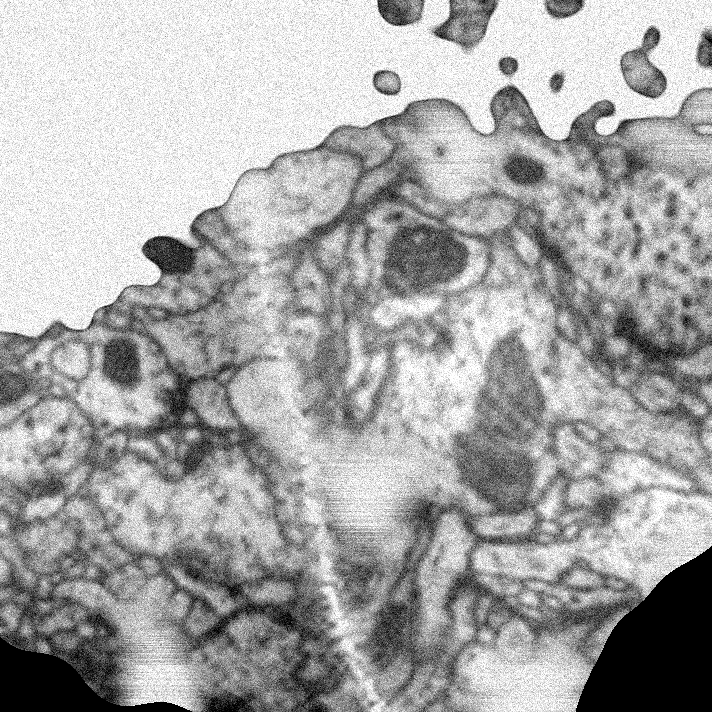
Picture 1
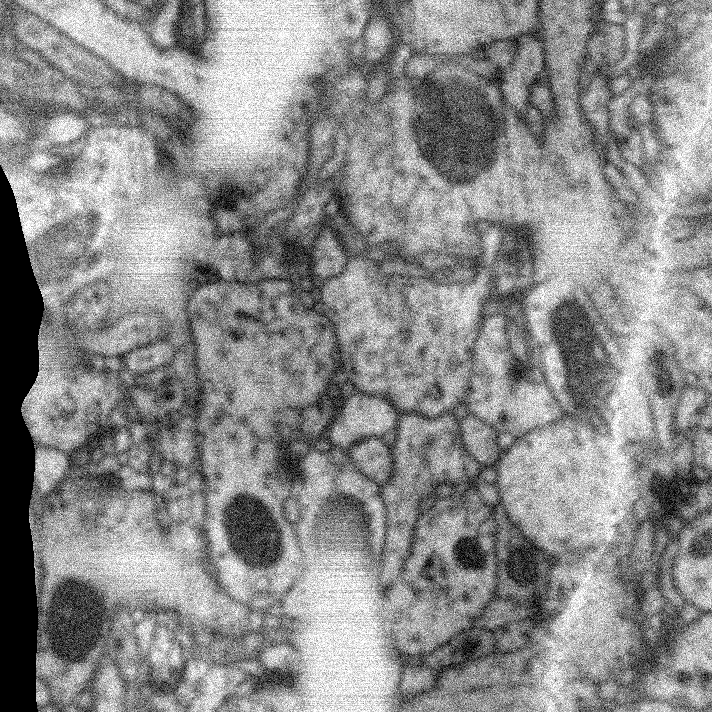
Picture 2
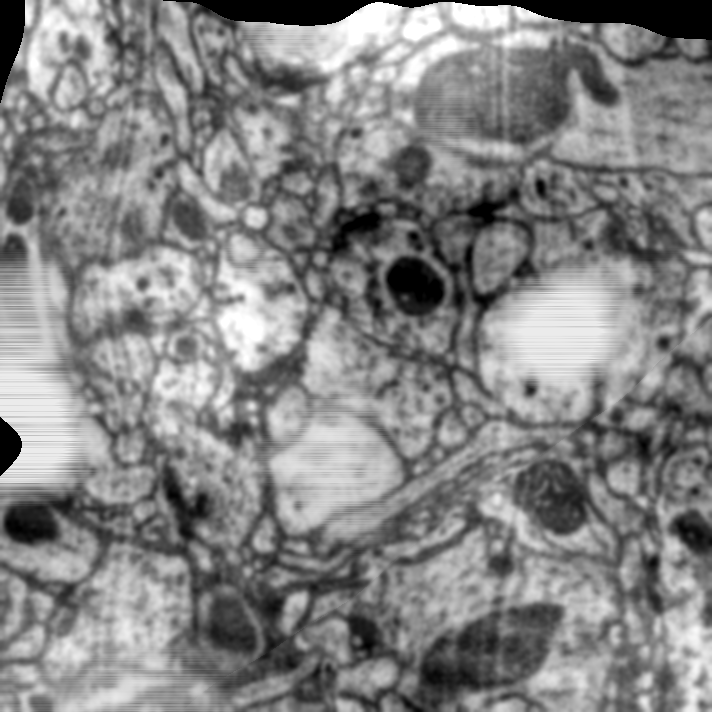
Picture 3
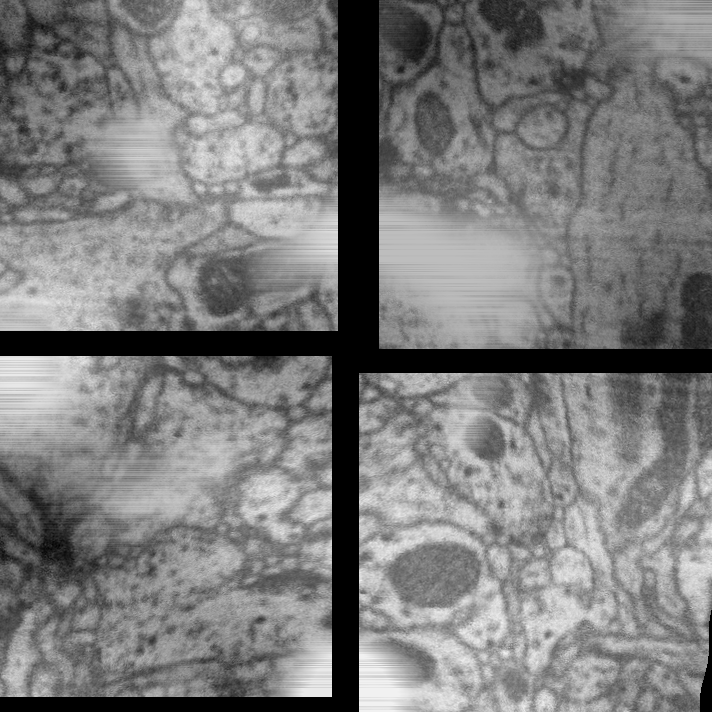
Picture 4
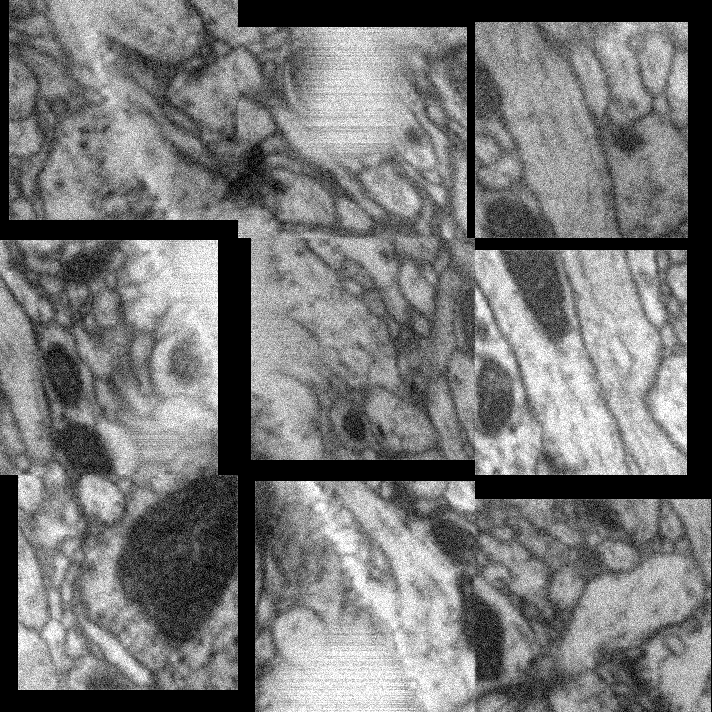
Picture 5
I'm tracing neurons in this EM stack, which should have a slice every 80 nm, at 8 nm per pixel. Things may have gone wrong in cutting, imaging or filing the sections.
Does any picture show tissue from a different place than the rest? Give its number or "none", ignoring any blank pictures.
5

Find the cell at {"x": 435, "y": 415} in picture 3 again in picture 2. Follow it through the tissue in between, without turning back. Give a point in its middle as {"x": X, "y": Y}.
{"x": 428, "y": 451}

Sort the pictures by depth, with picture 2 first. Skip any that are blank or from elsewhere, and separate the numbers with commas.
2, 4, 1, 3

